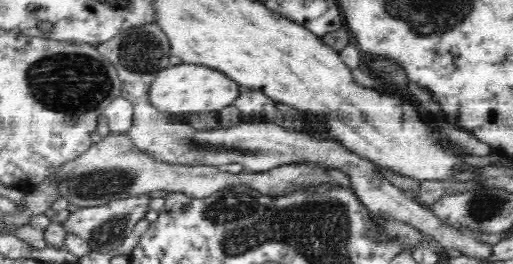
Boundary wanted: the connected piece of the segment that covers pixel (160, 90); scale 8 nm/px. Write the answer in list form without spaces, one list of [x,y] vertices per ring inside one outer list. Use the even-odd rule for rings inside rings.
[[[182,63],[181,65],[170,65],[156,73],[152,85],[149,87],[148,99],[161,113],[181,119],[189,114],[216,112],[232,105],[241,94],[238,86],[236,82],[218,70],[213,70],[208,66]]]

